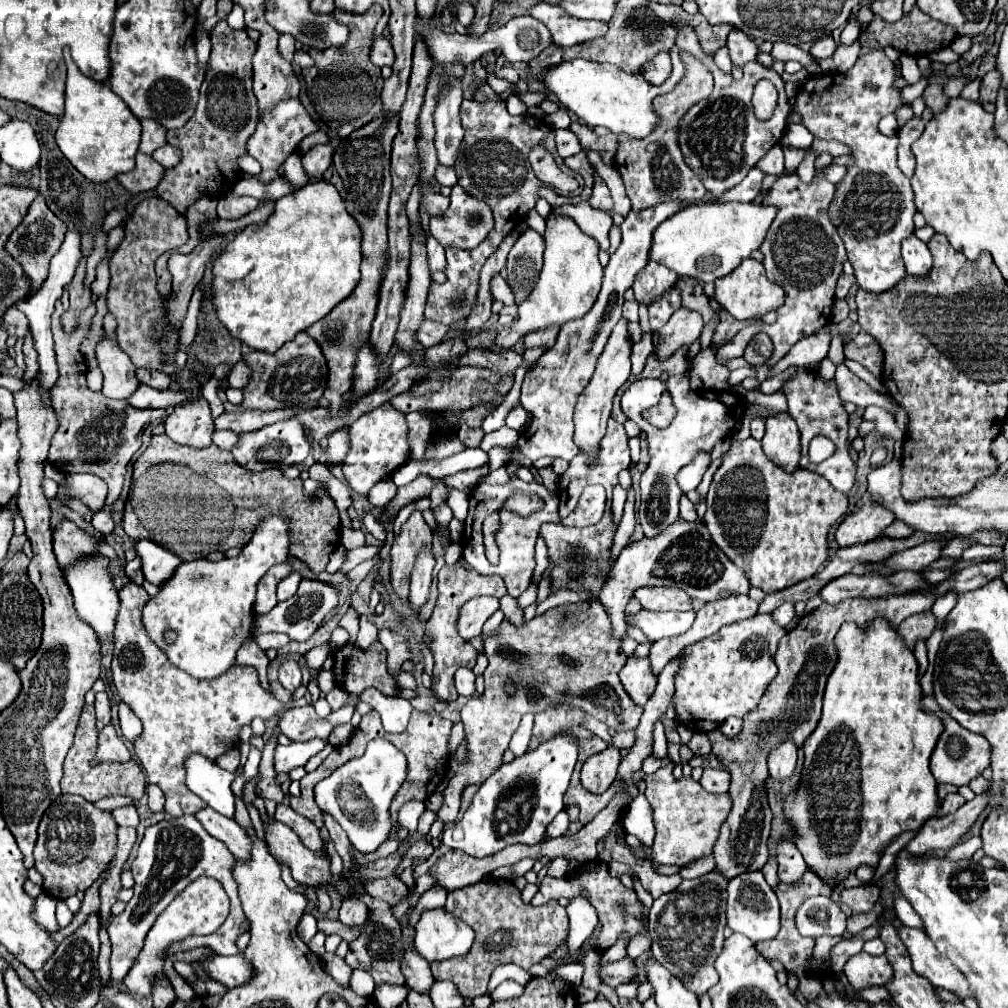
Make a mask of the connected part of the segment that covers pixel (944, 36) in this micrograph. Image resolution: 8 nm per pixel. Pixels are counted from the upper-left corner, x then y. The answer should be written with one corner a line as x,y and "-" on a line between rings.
914,6
908,14
902,16
902,20
898,22
886,22
880,16
874,16
872,22
868,24
868,28
864,30
864,34
860,36
860,44
866,48
886,48
892,46
902,54
908,56
928,56
932,52
938,52
946,46
950,46
950,42
956,38
956,30
952,26
946,26
938,20
928,18
928,14
924,14
918,6

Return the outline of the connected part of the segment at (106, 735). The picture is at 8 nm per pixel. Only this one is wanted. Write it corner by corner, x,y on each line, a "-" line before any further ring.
108,724
98,734
98,750
96,750
96,762
128,762
130,752
116,734
114,726

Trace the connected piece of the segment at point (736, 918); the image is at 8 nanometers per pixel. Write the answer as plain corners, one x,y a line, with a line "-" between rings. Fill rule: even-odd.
760,870
744,872
728,882
728,902
726,902
726,920
734,932
748,936
752,942
770,940
780,930
780,908
774,890
766,884

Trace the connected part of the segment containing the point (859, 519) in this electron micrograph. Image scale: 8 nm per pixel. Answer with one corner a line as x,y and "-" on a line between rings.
864,494
864,498
856,504
854,512
842,520
834,536
840,546
866,544
880,538
882,530
886,530
892,522
894,514
882,506
872,504
870,496

